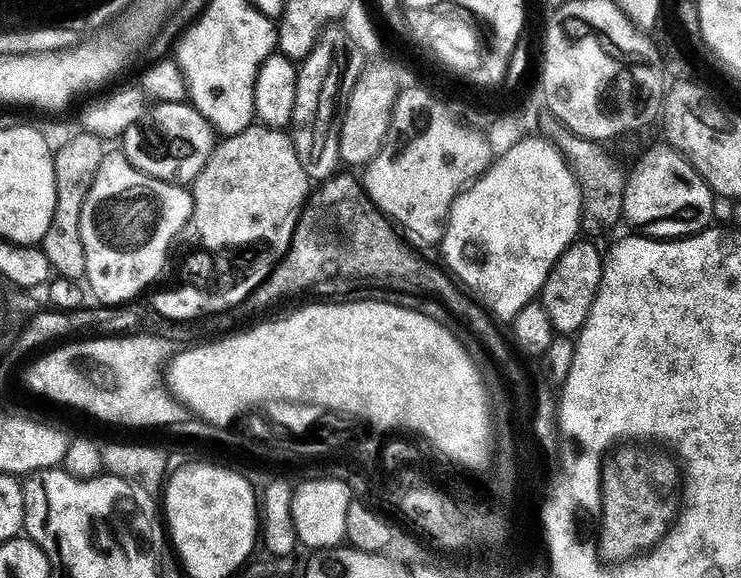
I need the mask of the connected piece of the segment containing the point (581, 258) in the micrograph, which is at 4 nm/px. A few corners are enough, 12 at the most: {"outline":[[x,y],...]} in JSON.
{"outline":[[571,244],[542,293],[553,329],[579,333],[590,318],[605,257]]}

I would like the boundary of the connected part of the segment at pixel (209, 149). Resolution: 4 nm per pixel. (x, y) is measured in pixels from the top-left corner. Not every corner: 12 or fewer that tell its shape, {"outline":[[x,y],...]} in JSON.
{"outline":[[157,103],[126,130],[142,174],[191,185],[217,133],[191,103]]}

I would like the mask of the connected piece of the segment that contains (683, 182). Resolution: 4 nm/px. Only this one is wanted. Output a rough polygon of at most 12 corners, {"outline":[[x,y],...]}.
{"outline":[[660,142],[627,177],[624,220],[650,240],[713,227],[716,196]]}

